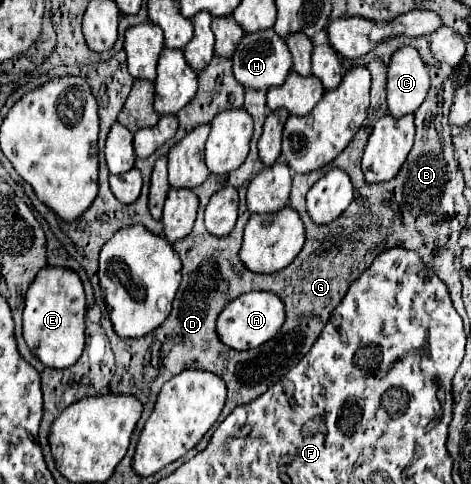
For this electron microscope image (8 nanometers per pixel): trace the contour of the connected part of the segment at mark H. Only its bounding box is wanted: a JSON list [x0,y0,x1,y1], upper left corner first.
[232,28,292,90]

